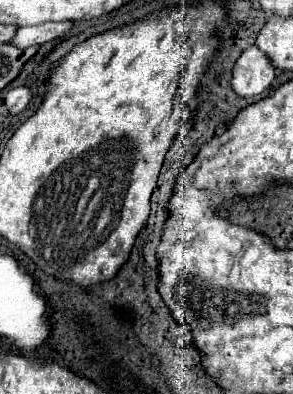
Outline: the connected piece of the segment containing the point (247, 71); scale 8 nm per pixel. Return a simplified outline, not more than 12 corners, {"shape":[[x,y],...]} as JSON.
{"shape":[[250,46],[236,60],[240,96],[264,92],[276,78],[270,58]]}

